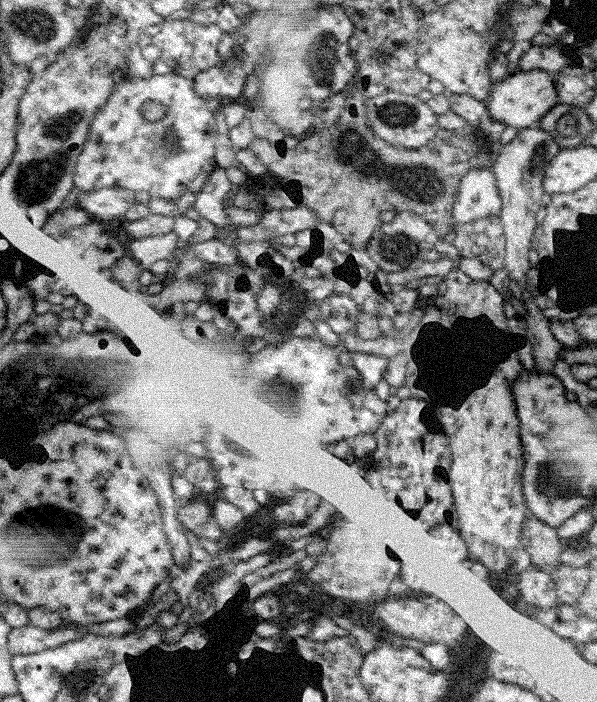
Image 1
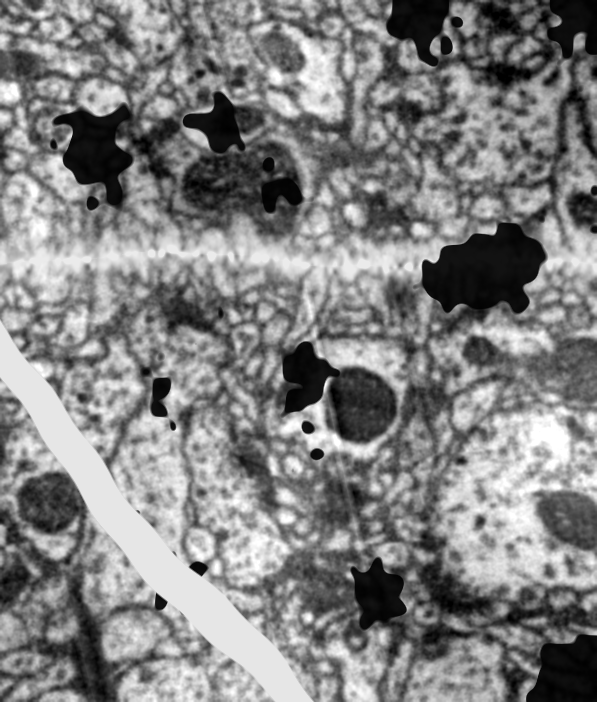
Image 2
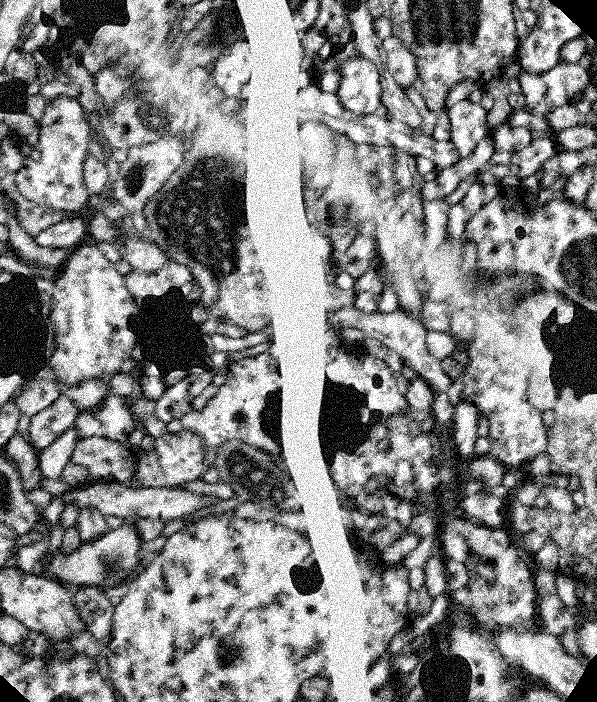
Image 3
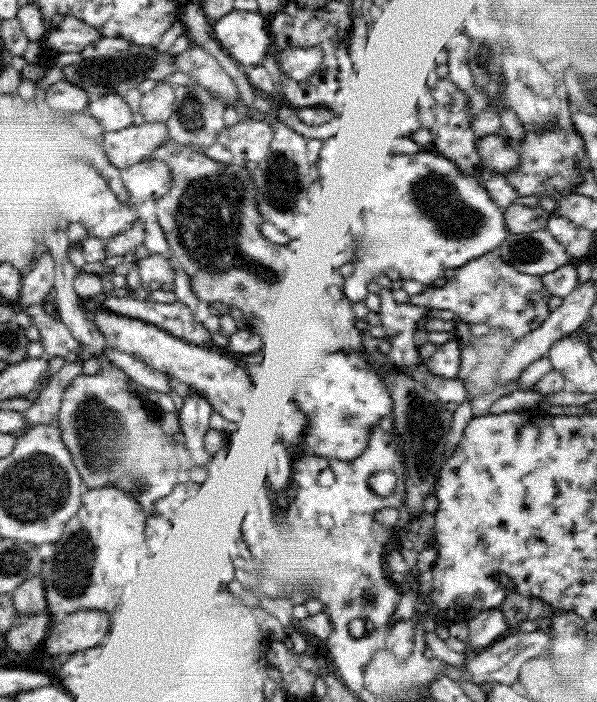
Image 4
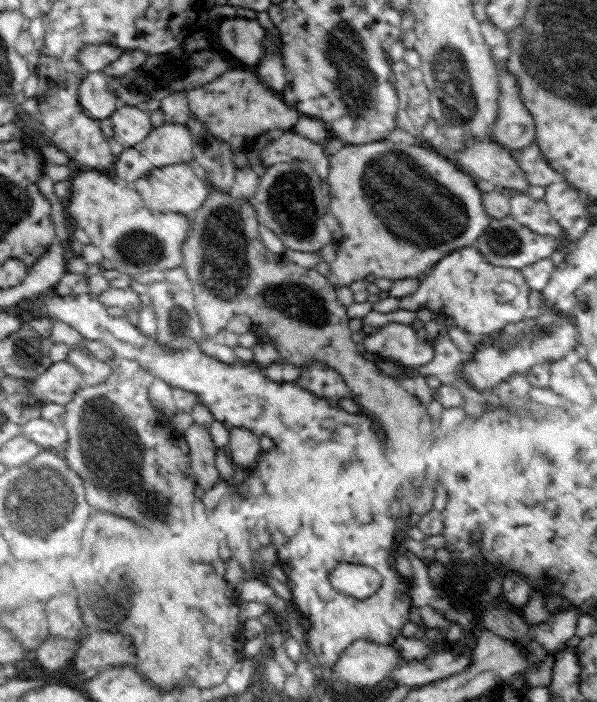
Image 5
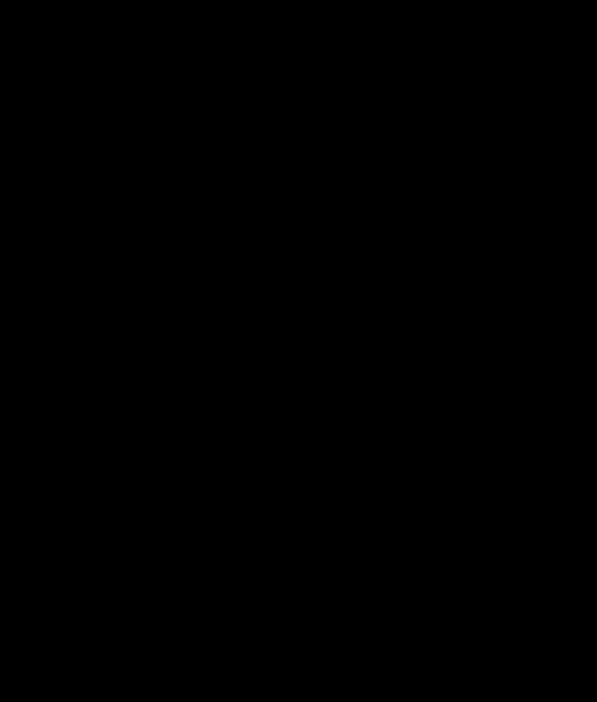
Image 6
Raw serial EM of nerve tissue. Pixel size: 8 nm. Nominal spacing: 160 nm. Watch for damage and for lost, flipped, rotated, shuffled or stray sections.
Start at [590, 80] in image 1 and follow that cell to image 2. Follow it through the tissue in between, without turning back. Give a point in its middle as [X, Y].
[56, 87]

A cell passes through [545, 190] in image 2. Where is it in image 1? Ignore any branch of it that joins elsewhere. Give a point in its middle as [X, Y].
[103, 204]

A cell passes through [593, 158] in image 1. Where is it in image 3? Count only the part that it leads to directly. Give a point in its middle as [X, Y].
[360, 88]

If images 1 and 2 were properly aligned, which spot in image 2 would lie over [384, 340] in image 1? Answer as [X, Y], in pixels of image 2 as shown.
[257, 344]

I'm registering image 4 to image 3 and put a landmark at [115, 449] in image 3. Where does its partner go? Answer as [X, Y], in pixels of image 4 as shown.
[494, 314]

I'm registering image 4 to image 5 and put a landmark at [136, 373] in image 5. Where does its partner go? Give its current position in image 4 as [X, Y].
[130, 364]

